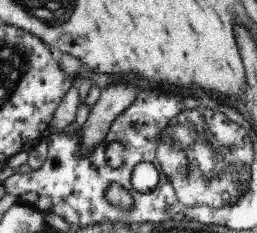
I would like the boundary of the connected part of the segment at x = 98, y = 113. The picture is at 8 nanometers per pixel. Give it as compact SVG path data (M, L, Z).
M111 84L101 91L101 97L89 112L79 133L80 146L77 157L82 159L95 152L105 142L113 121L135 100L138 90L131 84Z

